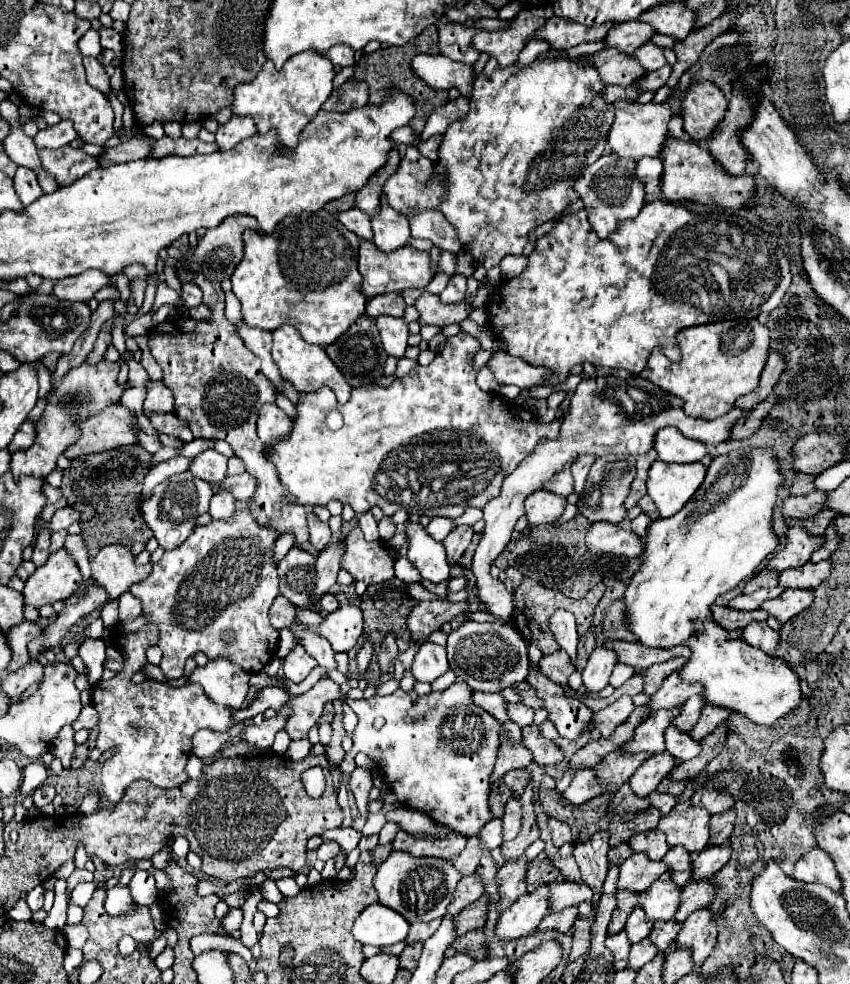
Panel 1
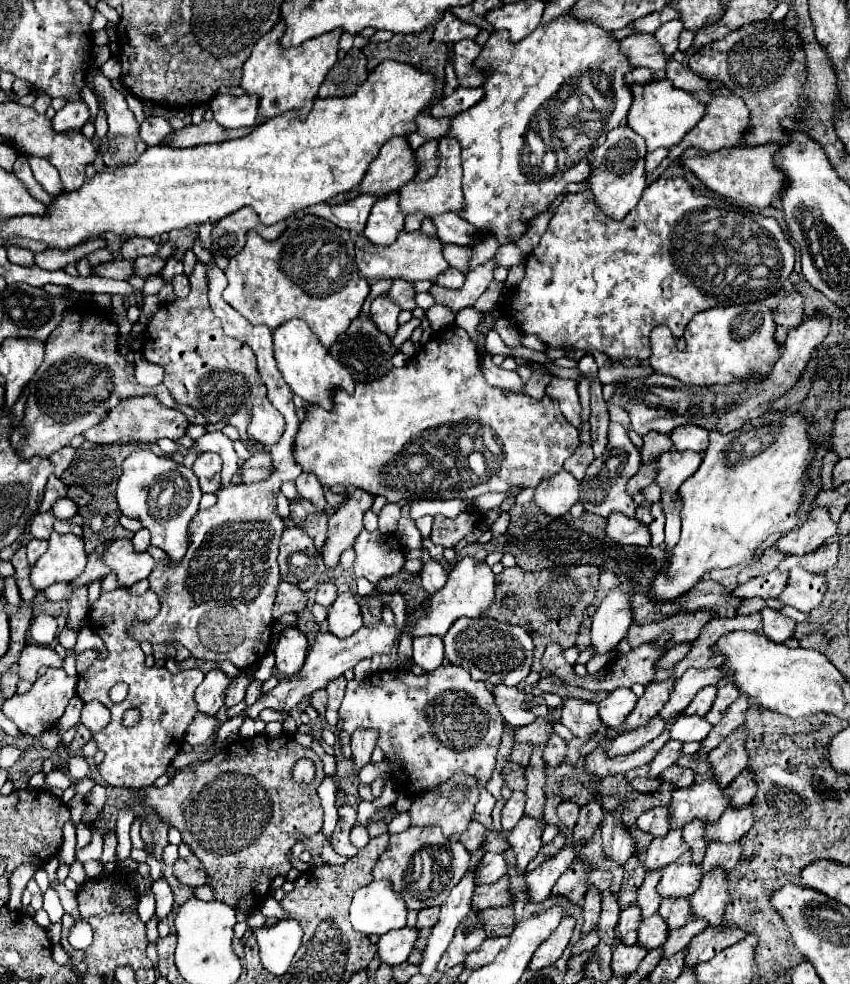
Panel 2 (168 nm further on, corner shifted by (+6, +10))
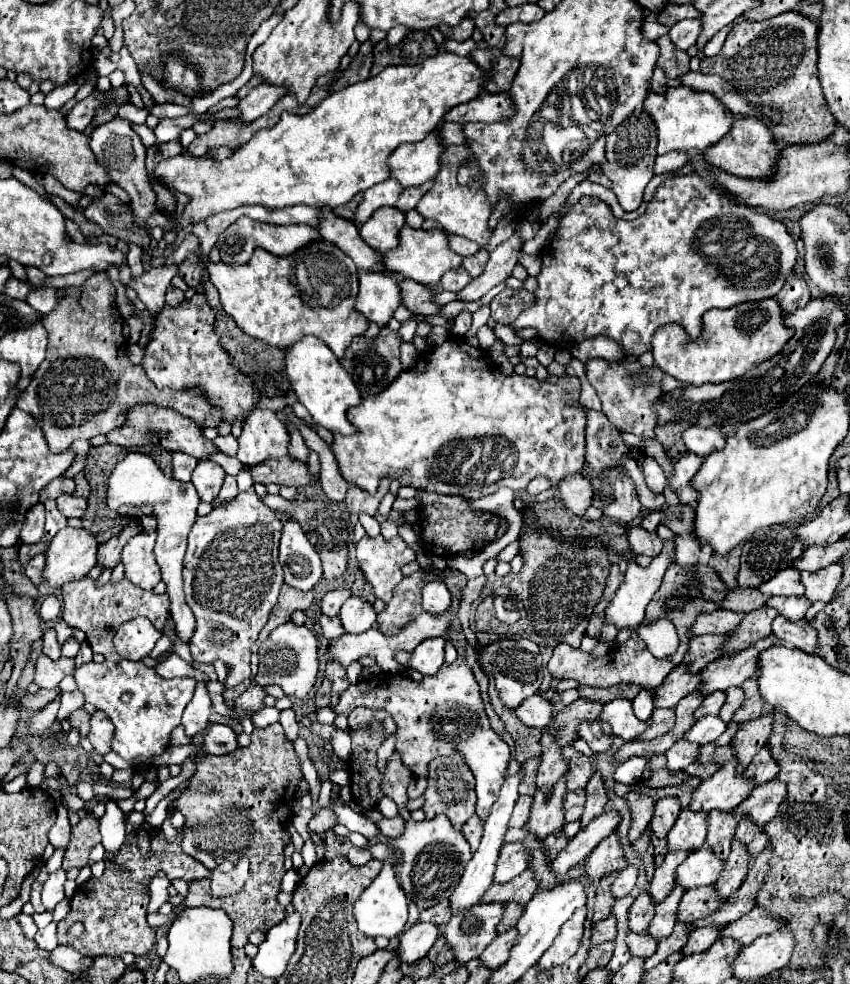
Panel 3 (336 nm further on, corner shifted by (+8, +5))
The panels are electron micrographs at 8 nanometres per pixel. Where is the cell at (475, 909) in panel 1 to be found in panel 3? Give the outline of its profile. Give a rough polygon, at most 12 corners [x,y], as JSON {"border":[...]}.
{"border":[[532,869],[508,883],[492,883],[486,903],[526,905],[538,889]]}

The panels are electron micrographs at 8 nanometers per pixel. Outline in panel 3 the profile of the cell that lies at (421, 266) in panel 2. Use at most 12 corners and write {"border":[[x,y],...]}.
{"border":[[404,225],[386,267],[428,287],[462,265],[440,227]]}

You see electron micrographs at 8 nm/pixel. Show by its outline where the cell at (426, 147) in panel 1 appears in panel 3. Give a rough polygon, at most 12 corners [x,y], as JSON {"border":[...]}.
{"border":[[434,181],[420,187],[408,187],[396,207],[404,213],[414,209]]}

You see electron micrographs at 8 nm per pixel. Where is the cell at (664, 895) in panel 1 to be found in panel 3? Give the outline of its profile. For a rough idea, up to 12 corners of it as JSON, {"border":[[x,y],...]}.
{"border":[[710,847],[690,853],[676,881],[686,889],[718,881],[724,859]]}

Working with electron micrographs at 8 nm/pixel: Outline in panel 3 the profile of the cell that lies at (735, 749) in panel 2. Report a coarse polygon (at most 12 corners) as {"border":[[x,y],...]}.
{"border":[[774,711],[740,725],[732,739],[738,773],[772,733]]}

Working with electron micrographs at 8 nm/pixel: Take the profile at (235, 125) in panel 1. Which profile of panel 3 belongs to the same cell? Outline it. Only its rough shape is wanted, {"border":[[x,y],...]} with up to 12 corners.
{"border":[[258,85],[238,105],[240,121],[252,123],[286,95],[282,85]]}

